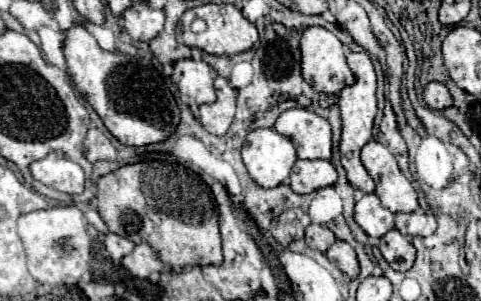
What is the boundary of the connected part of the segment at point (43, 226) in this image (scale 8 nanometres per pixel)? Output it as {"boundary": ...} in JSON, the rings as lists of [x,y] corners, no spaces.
{"boundary":[[[76,205],[32,211],[18,219],[18,235],[26,249],[30,275],[48,285],[74,285],[90,269],[92,237],[86,231],[84,213]]]}

